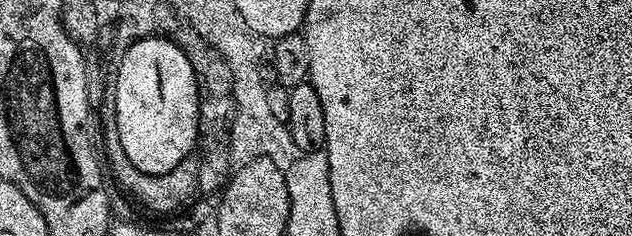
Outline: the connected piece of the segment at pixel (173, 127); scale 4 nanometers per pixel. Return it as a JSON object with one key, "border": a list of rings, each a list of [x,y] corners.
{"border":[[[153,37],[150,41],[140,41],[138,47],[133,47],[130,55],[124,57],[122,62],[122,79],[117,79],[118,98],[115,99],[116,123],[122,127],[122,143],[125,151],[130,154],[130,159],[136,160],[134,167],[143,169],[158,169],[163,164],[172,165],[180,157],[180,153],[185,153],[189,143],[198,143],[198,81],[197,75],[193,71],[192,61],[185,55],[184,49],[178,47],[173,39],[167,37]]]}

